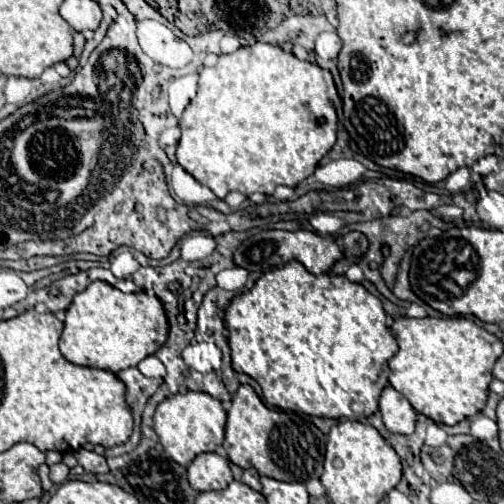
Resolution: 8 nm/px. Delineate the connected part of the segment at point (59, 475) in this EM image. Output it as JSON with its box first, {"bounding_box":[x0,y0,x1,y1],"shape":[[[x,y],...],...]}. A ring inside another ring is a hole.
{"bounding_box":[49,463,69,485],"shape":[[[63,463],[53,465],[51,471],[49,471],[49,477],[51,477],[51,481],[53,481],[55,485],[61,485],[61,483],[67,479],[67,475],[69,475],[69,467],[65,467]]]}

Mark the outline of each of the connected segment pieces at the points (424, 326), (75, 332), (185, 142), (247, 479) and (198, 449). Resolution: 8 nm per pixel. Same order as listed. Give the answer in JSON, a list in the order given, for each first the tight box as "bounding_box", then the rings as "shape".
[{"bounding_box":[389,317,503,425],"shape":[[[399,317],[391,325],[399,351],[389,361],[389,383],[413,409],[439,425],[457,425],[483,411],[487,403],[493,365],[503,353],[503,343],[465,317]]]},{"bounding_box":[59,281,169,373],"shape":[[[95,281],[85,291],[73,297],[67,309],[65,329],[59,339],[63,357],[75,365],[107,369],[119,373],[127,367],[139,365],[167,341],[169,323],[163,303],[145,291],[121,293],[109,283]]]},{"bounding_box":[177,43,341,199],"shape":[[[255,43],[251,47],[241,47],[231,55],[219,55],[219,61],[213,67],[203,67],[199,71],[199,89],[195,99],[187,105],[187,109],[183,111],[181,117],[181,139],[177,145],[177,163],[191,173],[201,185],[209,187],[219,199],[223,199],[225,195],[229,195],[231,191],[243,193],[245,197],[249,197],[251,193],[265,193],[265,195],[273,195],[273,191],[279,185],[287,185],[287,187],[297,187],[301,181],[305,181],[307,177],[313,175],[315,167],[319,165],[319,161],[329,153],[329,149],[335,145],[337,140],[338,116],[334,103],[341,102],[338,95],[333,77],[328,70],[317,67],[313,63],[301,61],[297,59],[293,53],[283,51],[281,47],[275,45],[267,45],[267,43]]]},{"bounding_box":[241,469,261,491],"shape":[[[245,469],[245,471],[243,471],[243,477],[241,477],[241,481],[243,481],[245,485],[249,485],[251,489],[255,489],[255,491],[261,491],[259,473],[257,473],[255,469]]]},{"bounding_box":[153,391,227,465],"shape":[[[187,391],[167,397],[157,407],[153,419],[155,419],[155,433],[159,435],[159,443],[163,445],[165,453],[179,465],[189,465],[193,457],[215,451],[225,439],[227,413],[219,399],[201,391]]]}]

